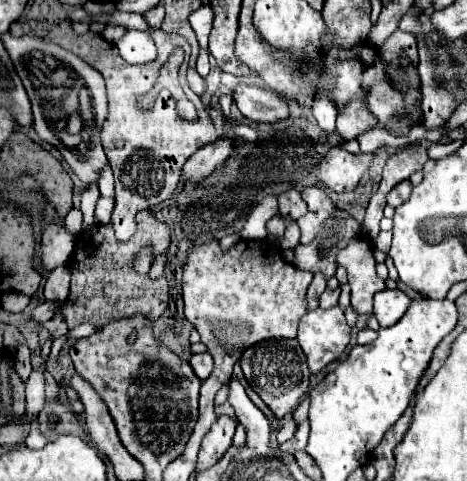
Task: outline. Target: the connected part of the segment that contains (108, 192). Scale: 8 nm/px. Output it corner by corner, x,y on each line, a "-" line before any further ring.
110,166
104,168
102,178
100,178
100,182
98,182
98,190
100,190
102,196
108,196
108,198
114,200
114,176
112,176

